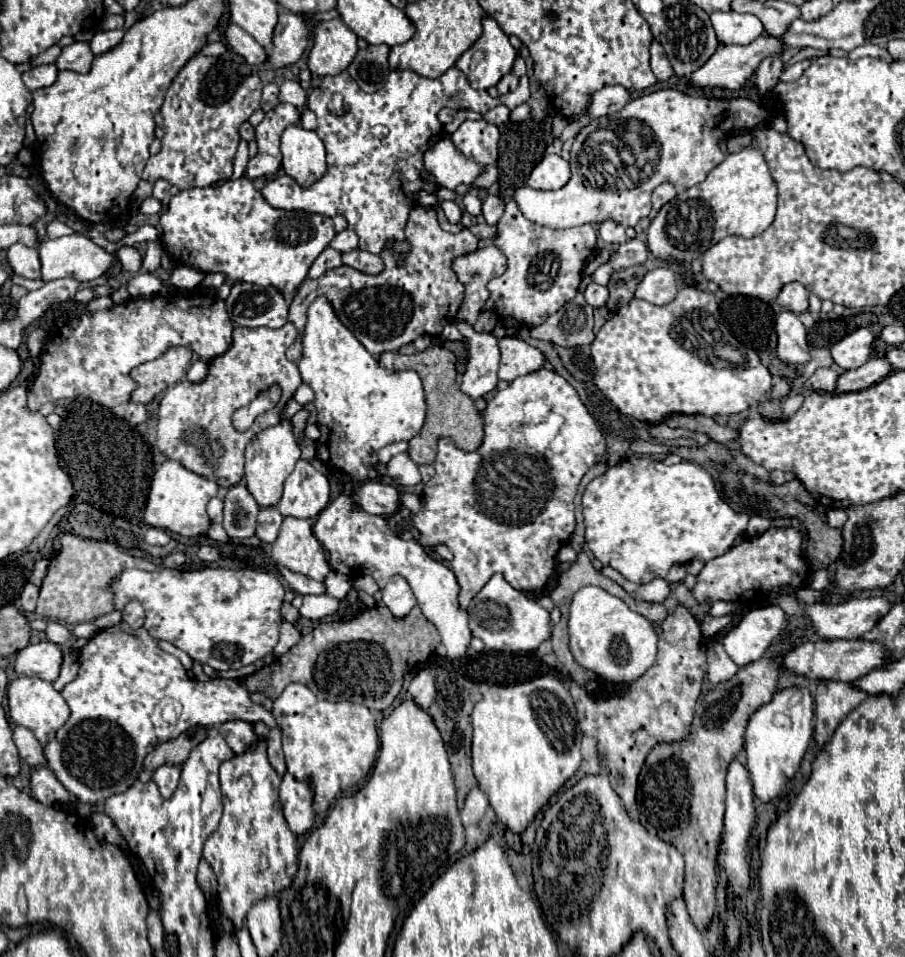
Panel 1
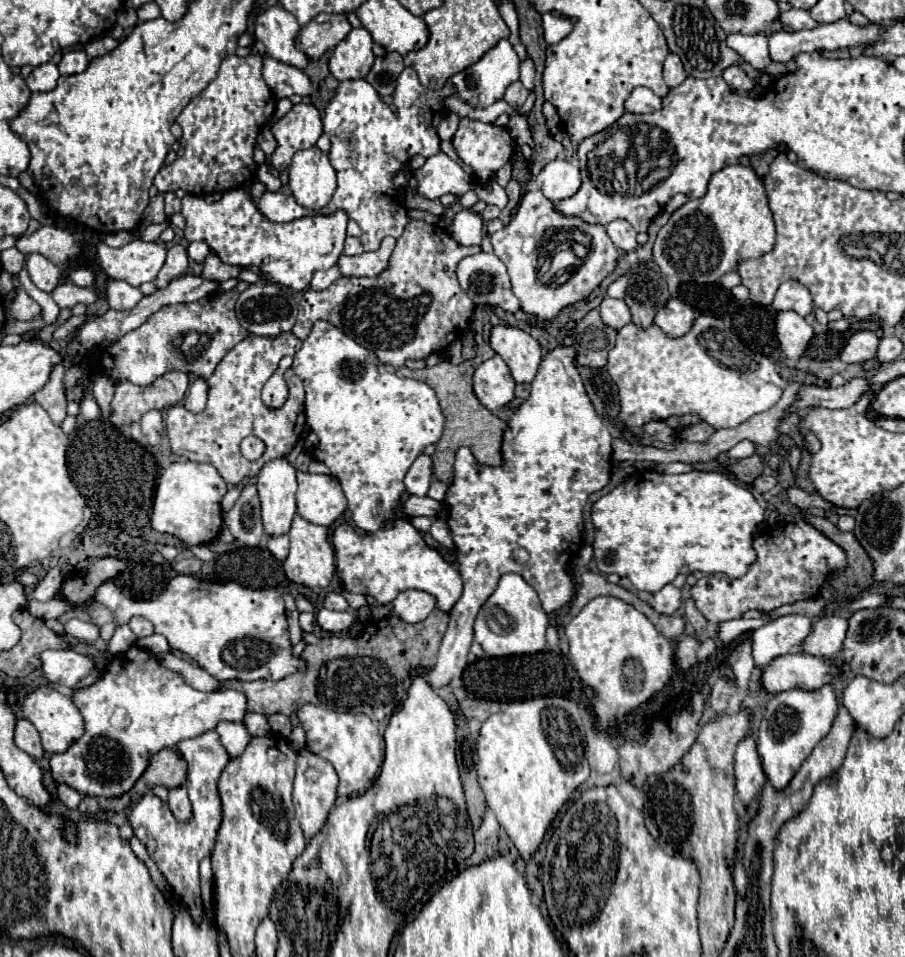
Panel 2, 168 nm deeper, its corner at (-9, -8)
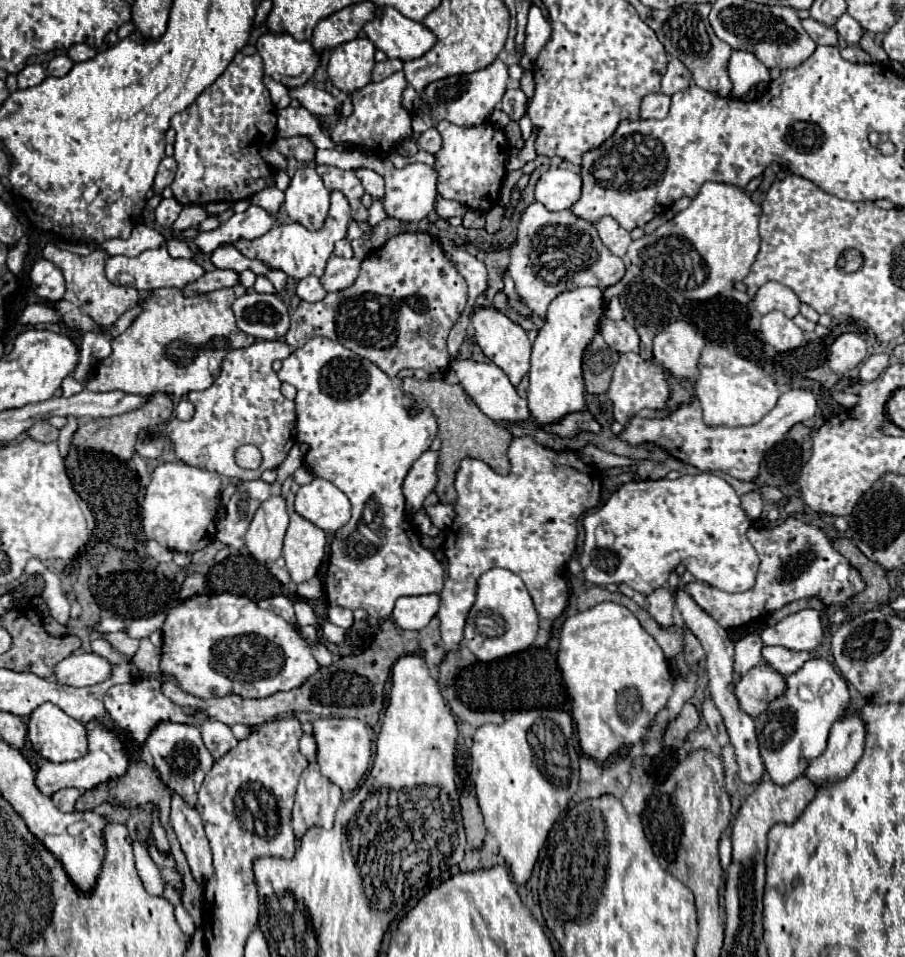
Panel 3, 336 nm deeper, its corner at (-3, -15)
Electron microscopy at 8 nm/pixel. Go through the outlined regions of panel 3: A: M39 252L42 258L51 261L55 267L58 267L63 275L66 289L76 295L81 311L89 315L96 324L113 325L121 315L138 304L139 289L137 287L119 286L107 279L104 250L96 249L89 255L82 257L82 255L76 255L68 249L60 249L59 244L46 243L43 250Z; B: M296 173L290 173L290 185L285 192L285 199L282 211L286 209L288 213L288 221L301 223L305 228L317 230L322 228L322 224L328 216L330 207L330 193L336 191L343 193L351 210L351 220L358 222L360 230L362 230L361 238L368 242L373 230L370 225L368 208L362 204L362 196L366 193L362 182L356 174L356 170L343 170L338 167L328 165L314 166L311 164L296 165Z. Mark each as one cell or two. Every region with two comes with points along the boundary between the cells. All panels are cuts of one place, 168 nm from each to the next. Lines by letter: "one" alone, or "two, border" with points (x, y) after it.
A: one
B: two, border (315, 166), (316, 172), (330, 192)

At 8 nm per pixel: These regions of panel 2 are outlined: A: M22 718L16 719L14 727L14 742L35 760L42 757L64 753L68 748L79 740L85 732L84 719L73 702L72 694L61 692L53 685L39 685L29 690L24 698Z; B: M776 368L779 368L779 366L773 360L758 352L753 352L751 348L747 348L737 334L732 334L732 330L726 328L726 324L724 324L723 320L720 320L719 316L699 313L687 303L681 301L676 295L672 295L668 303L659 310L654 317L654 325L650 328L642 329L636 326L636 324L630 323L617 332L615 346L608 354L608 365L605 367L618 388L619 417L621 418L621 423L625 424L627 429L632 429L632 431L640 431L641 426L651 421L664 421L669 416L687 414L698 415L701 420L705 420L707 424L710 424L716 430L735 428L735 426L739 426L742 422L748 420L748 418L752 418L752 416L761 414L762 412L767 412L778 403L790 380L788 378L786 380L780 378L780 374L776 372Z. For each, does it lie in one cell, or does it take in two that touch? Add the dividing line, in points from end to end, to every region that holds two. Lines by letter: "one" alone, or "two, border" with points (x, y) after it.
A: two, border (22, 717), (25, 717), (37, 731), (45, 754)
B: two, border (698, 312), (689, 330), (680, 336), (668, 336), (657, 325), (654, 325)

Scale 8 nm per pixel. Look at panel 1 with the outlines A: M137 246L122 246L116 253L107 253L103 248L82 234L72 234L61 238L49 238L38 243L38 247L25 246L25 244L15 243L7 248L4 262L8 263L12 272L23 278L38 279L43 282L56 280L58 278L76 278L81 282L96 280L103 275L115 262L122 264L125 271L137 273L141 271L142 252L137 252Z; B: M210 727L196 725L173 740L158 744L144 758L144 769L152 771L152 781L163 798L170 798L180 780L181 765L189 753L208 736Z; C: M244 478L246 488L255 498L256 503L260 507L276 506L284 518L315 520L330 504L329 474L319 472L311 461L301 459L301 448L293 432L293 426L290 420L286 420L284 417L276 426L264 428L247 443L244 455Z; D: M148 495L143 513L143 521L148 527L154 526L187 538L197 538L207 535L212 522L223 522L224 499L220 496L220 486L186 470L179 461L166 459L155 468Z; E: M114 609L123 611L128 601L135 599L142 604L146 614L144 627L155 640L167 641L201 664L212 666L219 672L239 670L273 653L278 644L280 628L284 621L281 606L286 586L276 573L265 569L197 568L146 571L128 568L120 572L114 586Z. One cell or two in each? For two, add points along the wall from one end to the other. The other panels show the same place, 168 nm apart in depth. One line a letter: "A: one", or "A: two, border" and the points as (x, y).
A: two, border (38, 247), (39, 262), (40, 277)
B: two, border (180, 766), (163, 763), (152, 771)
C: two, border (300, 458), (284, 480), (276, 505)
D: two, border (219, 496), (214, 496), (206, 505), (206, 514), (212, 521)
E: one

